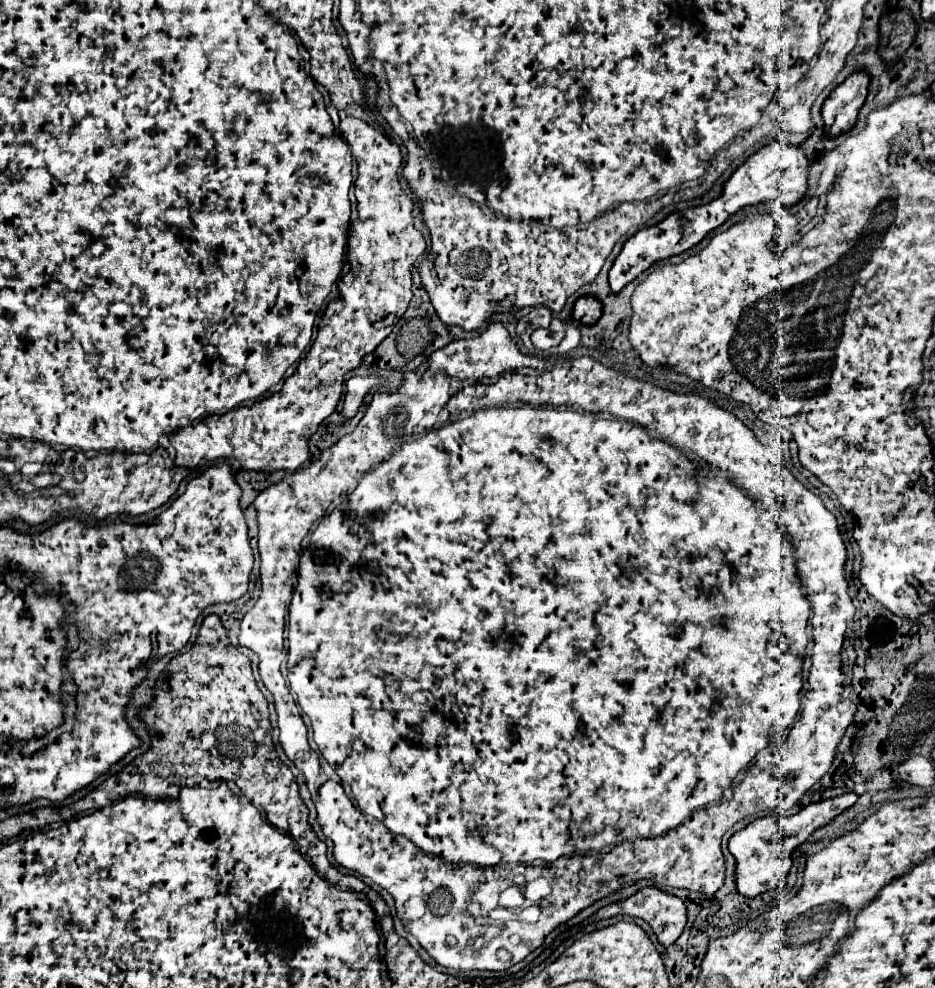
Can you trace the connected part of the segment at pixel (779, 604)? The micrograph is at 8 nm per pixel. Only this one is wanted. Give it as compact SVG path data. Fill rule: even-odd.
M491 322L491 324L489 324L489 328L487 328L487 330L485 330L485 332L483 332L483 334L481 334L481 336L477 336L477 338L469 338L469 340L457 340L457 342L451 342L451 344L447 344L447 346L445 346L445 348L441 348L441 350L435 350L435 352L433 352L433 354L431 354L431 356L429 356L429 360L427 360L427 364L425 364L425 366L419 366L419 368L417 368L417 370L413 370L413 372L407 372L407 374L405 374L405 380L403 380L403 386L401 386L401 388L399 388L399 390L397 390L397 392L395 392L395 394L393 394L393 392L381 392L381 394L375 394L375 396L373 396L373 400L371 400L371 404L369 404L369 408L367 408L367 412L365 412L365 416L363 416L363 418L361 418L361 422L359 422L359 424L357 424L357 428L355 428L355 430L353 430L353 432L351 432L351 434L347 434L347 436L345 436L345 438L343 438L343 440L341 440L341 442L337 442L337 444L333 444L333 446L331 446L331 448L327 448L327 450L325 450L325 452L323 452L323 454L321 454L321 456L319 456L319 460L315 460L315 462L313 462L313 464L311 464L311 466L309 466L309 468L305 468L305 470L297 470L297 472L291 472L291 474L287 474L287 476L285 476L285 478L283 478L283 480L281 480L281 482L279 482L279 484L273 484L273 486L269 486L269 488L265 488L265 490L263 490L263 492L261 492L261 494L259 494L259 498L257 498L257 500L255 500L255 502L253 502L253 506L255 506L255 510L257 510L257 516L259 516L259 556L261 556L261 568L259 568L259 582L261 582L261 596L259 596L259 600L257 600L257 602L255 602L255 604L253 604L253 608L251 608L251 610L249 610L249 612L247 612L247 614L245 614L245 616L243 616L243 620L241 620L241 624L239 624L239 636L237 636L237 638L239 638L239 644L241 644L241 646L245 646L245 648L251 648L251 650L253 650L253 652L255 652L255 654L257 654L257 656L259 656L259 673L260 673L260 676L261 676L261 678L262 678L262 681L263 681L263 684L265 684L265 688L267 688L267 690L269 690L269 692L271 692L271 694L273 694L273 700L275 700L275 710L277 710L277 716L279 716L279 730L281 730L281 736L279 736L279 742L281 742L281 748L283 748L283 750L285 750L285 754L287 754L287 756L289 756L289 760L291 760L291 762L293 762L293 764L295 764L295 766L297 766L297 768L299 768L299 770L301 770L301 772L303 772L303 776L305 776L305 780L307 780L307 786L309 786L309 792L311 792L311 798L313 798L313 802L315 802L315 808L317 808L317 822L319 822L319 826L321 826L321 830L323 830L323 834L325 834L325 836L327 836L327 838L331 838L331 840L333 840L333 844L335 844L335 848L333 848L333 856L335 856L335 860L337 860L337 862L339 862L339 864L341 864L341 866L345 866L345 868L349 868L349 870L355 870L355 872L359 872L359 874L361 874L361 876L367 876L367 878L371 878L371 880L373 880L373 882L375 882L375 884L379 884L379 886L381 886L381 888L385 888L385 890L387 890L387 892L389 892L389 894L391 894L391 896L393 896L393 900L395 900L395 904L397 904L397 918L399 918L399 920L401 920L401 922L403 922L403 926L405 926L405 930L407 930L407 928L409 928L409 932L411 932L411 934L413 934L413 936L415 936L415 938L417 938L417 942L419 942L419 944L421 944L421 946L423 946L423 948L425 948L425 950L427 950L427 954L429 954L429 956L431 956L431 958L433 958L433 960L437 960L437 964L441 964L441 966L447 966L447 968L453 968L453 970L457 970L457 972L465 972L465 970L493 970L493 972L495 972L495 970L507 970L507 968L509 968L509 966L513 966L513 964L517 964L517 962L519 962L519 960L523 960L523 958L525 958L525 956L527 956L527 954L531 954L531 952L533 952L533 950L535 950L535 948L537 948L537 946L541 946L541 942L543 942L543 938L545 938L545 936L547 936L547 934L549 934L549 932L551 932L551 930L553 930L553 928L557 928L557 926L559 926L559 924L561 924L561 922L567 922L567 920L569 920L569 918L573 918L573 916L575 916L575 914L577 914L577 912L581 912L581 910L583 910L583 908L587 908L587 906L591 906L591 904L593 904L593 902L595 902L595 900L601 900L601 898L605 898L605 896L607 896L607 894L611 894L611 892L615 892L615 890L617 890L617 888L619 888L619 886L621 886L621 878L623 878L623 876L627 876L627 874L635 874L635 872L639 872L639 874L643 874L643 878L651 878L651 880L653 880L653 882L655 882L655 884L659 884L659 886L673 886L673 888L687 888L687 890L691 890L691 892L701 892L701 894L707 894L707 896L711 896L711 894L715 894L715 892L717 892L717 890L719 890L719 888L721 888L721 886L723 886L723 882L725 882L725 858L723 858L723 852L721 852L721 838L723 838L723 834L725 834L725 832L727 832L727 830L729 830L729 828L733 828L733 826L735 826L735 824L737 824L737 822L739 822L739 820L743 820L743 818L747 818L747 816L753 816L753 814L759 814L759 812L767 812L767 810L775 810L775 808L777 808L777 810L779 810L779 812L783 812L783 810L791 810L791 808L793 808L793 806L795 806L795 804L797 804L797 802L799 802L799 798L801 798L801 796L803 796L803 794L805 794L805 792L807 792L807 790L809 790L809 788L811 788L811 786L813 786L813 784L815 784L815 782L817 782L817 780L819 780L819 778L821 778L821 776L823 776L823 774L825 774L825 772L827 772L827 770L829 770L829 766L831 766L831 762L833 762L833 756L835 756L835 750L837 750L837 744L839 744L839 740L841 740L841 738L843 738L843 734L845 734L845 730L847 730L847 726L849 726L849 724L851 724L851 722L853 722L853 714L855 714L855 704L853 704L853 702L843 702L843 698L841 698L841 694L843 694L843 690L845 690L845 688L849 688L849 684L851 684L851 666L853 666L853 664L855 664L855 650L853 650L853 632L851 632L851 630L853 630L853 606L851 606L851 598L849 598L849 594L847 594L847 580L845 580L845 574L843 574L843 564L845 564L845 544L843 544L843 540L841 540L841 534L839 534L839 528L837 528L837 520L835 520L835 516L833 516L833 514L831 514L831 512L829 512L829 510L827 510L827 508L825 508L825 506L823 506L823 502L821 502L821 498L819 498L819 496L815 496L815 494L811 494L811 492L809 492L809 490L807 490L807 488L805 488L805 486L803 486L803 484L801 484L801 482L799 482L799 480L797 480L797 478L795 478L795 476L793 476L793 474L791 474L791 472L789 472L789 468L787 468L787 466L785 466L785 462L783 462L783 460L781 460L781 458L779 458L779 456L775 456L775 454L771 454L771 452L769 452L769 450L767 450L767 448L765 448L765 446L761 446L761 444L759 444L759 442L757 442L757 440L755 440L755 436L753 436L753 432L751 432L751 430L749 430L749 428L747 428L747 426L745 426L745 424L743 424L743 422L741 422L741 420L737 420L737 416L735 416L735 414L731 414L731 412L727 412L727 410L723 410L723 408L717 408L717 406L713 406L713 404L711 404L711 402L707 402L707 400L703 400L703 398L699 398L699 396L695 396L695 394L689 394L689 396L685 396L685 394L673 394L673 392L669 392L669 390L663 390L663 388L657 388L657 386L653 386L653 384L647 384L647 382L641 382L641 380L633 380L633 378L627 378L627 376L623 376L623 374L619 374L619 372L615 372L615 370L611 370L611 368L605 368L605 366L601 366L601 364L599 364L599 362L595 362L595 360L591 360L591 358L589 358L589 356L583 356L583 358L577 358L577 360L559 360L559 358L537 358L537 356L527 356L527 354L521 354L521 352L519 352L519 348L517 348L517 346L515 346L515 342L513 342L513 338L511 338L511 334L509 334L509 332L507 332L507 328L505 328L505 326L503 326L503 324L499 324L499 322ZM443 408L447 408L447 410L449 410L449 414L451 414L451 416L453 416L453 418L455 418L455 416L459 416L459 414L461 414L461 412L463 412L463 410L469 410L469 412L475 412L475 410L477 410L477 412L475 412L475 416L469 416L469 418L465 418L465 420L457 420L457 422L451 422L451 424L447 424L447 426L441 426L441 428L435 428L435 424L437 424L437 418L439 418L439 412L441 412L441 410L443 410ZM703 460L705 460L705 462L707 462L707 464L709 464L709 466L711 466L711 468L713 468L713 470L715 470L715 472L717 472L717 474L725 474L725 476L727 476L727 478L729 478L729 480L727 480L727 478L725 478L725 476L715 476L715 474L713 474L713 472L711 472L711 468L709 468L709 466L707 466L707 464L705 464L705 462L703 462ZM315 522L319 522L319 526L317 526L317 528L315 528L315 532L313 532L313 534L311 534L311 544L309 544L309 546L307 546L307 548L305 548L305 552L303 552L303 556L301 556L301 562L299 562L299 552L301 552L301 542L303 542L303 538L305 538L305 536L307 536L307 534L309 534L309 532L311 532L311 528L313 528L313 524L315 524ZM795 548L797 548L797 550L799 550L799 578L798 578L798 570L797 570L797 566L796 566L796 558L795 558L795 551L796 551L796 549L795 549ZM297 564L299 564L299 572L297 572L297 588L295 588L295 592L293 592L293 586L294 586L294 585L295 585L295 584L296 584L296 583L295 583L295 582L294 582L294 583L293 583L293 574L295 574L295 570L297 570ZM287 614L289 614L289 636L287 636L287 640L289 640L289 660L287 660L287 668L289 668L289 682L291 682L291 690L293 690L293 692L295 692L295 694L297 694L297 700L299 700L299 704L301 704L301 708L303 708L303 712L305 712L305 714L307 714L307 716L309 716L309 720L311 720L311 728L313 728L313 740L315 740L315 744L317 744L317 746L319 746L319 752L321 752L321 754L323 754L323 758L325 758L325 760L327 760L327 762L329 762L329 766L331 766L331 768L333 768L333 770L335 770L335 772L337 772L337 776L339 776L339 778L341 778L341 782L343 782L343 784L345 784L345 786L347 786L347 788L349 788L349 790L351 790L351 796L353 796L353 798L355 798L355 800L357 800L357 804L359 804L359 806L361 806L361 810L363 810L363 812L361 812L361 810L357 810L357 808L355 808L355 804L353 804L353 802L351 802L351 798L349 798L349 796L347 796L347 794L345 794L345 790L343 790L343 786L342 786L342 784L341 784L341 783L340 783L340 782L336 782L336 781L333 781L333 780L327 780L327 781L326 781L326 782L325 782L325 787L321 787L321 784L319 784L319 774L321 774L321 762L319 762L319 754L317 754L317 752L315 752L315 750L311 750L311 746L309 746L309 740L307 740L307 728L305 728L305 722L303 722L303 718L301 718L301 714L299 714L299 708L297 708L297 704L295 704L295 700L293 700L293 696L291 696L291 692L289 692L289 686L287 686L287 682L285 682L285 680L283 680L283 676L281 676L281 670L279 670L279 668L281 668L281 662L283 662L283 660L285 660L285 648L283 648L283 628L285 628L285 616L287 616ZM807 642L809 642L809 644L808 644L808 647L807 647L807 650L806 650L806 651L807 651L807 654L810 654L810 652L811 652L811 660L813 660L813 664L811 664L811 670L809 670L809 674L807 674L807 682L805 682L805 688L803 688L803 680L801 680L801 666L803 666L803 658L805 658L805 646L807 646ZM767 736L770 736L770 739L771 739L771 740L773 740L773 738L774 738L774 737L776 737L776 736L780 736L780 746L777 746L777 748L773 748L773 764L771 764L771 766L769 766L769 768L765 768L765 770L759 770L759 766L757 766L757 764L751 764L751 766L749 766L749 768L747 768L747 764L749 764L749 762L751 762L751 760L753 760L753 758L755 758L755 754L757 754L757 752L759 752L759 750L761 750L761 748L765 748L765 746L767 746ZM743 768L747 768L747 770L745 770L745 778L743 778L743 780L741 780L741 782L739 782L739 784L737 784L737 786L733 786L733 794L731 794L731 800L729 800L729 802L723 802L723 804L721 804L721 806L719 806L719 808L709 808L709 810L699 810L699 808L703 808L703 806L707 806L707 804L709 804L709 802L715 802L715 800L719 800L719 798L721 798L721 794L723 794L723 790L727 790L727 788L729 788L729 786L731 786L731 782L733 782L733 778L735 778L735 776L737 776L737 772L739 772L739 770L743 770ZM603 846L611 846L611 850L607 850L607 852L599 852L599 854L583 854L583 852L587 852L587 850L599 850L599 848L603 848ZM439 856L445 856L445 860L449 860L449 862L467 862L467 864L463 864L463 866L447 866L447 864L445 864L445 862L443 862L443 860L441 860L441 858L439 858ZM533 860L543 860L543 862L553 862L553 864L551 864L551 866L541 866L541 868L533 868L533 878L537 878L537 876L543 876L543 878L547 878L547 880L549 880L549 884L551 884L551 888L553 888L553 890L551 890L551 894L549 894L549 896L547 896L547 898L545 898L545 900L541 900L541 902L539 902L539 908L541 908L541 918L539 918L539 920L537 920L537 922L535 922L535 924L523 924L523 922L517 922L517 920L503 920L503 918L491 918L491 910L495 910L495 908L499 908L499 902L498 902L498 901L499 901L499 896L500 896L500 893L501 893L501 892L502 892L502 891L504 891L504 890L505 890L505 888L509 888L509 886L513 886L513 878L515 878L515 876L517 876L517 868L503 868L503 866L497 866L497 868L489 868L489 870L487 870L487 868L485 868L485 870L483 870L483 868L475 868L475 866L473 866L473 864L479 864L479 866L495 866L495 864L499 864L499 862L509 862L509 864L519 864L519 862L533 862ZM437 890L447 890L447 892L449 892L449 894L451 894L451 900L449 900L449 898L447 898L447 900L445 900L445 898L435 898L435 892L437 892Z

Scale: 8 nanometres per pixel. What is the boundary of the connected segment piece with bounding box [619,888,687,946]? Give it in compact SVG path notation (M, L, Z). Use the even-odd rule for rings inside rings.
M641 888L619 902L621 914L645 920L663 946L671 946L687 924L687 906L681 898L657 888Z

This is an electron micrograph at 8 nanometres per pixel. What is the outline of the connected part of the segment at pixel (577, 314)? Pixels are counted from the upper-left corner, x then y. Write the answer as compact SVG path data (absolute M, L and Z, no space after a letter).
M593 296L579 298L571 312L571 320L575 324L585 324L585 326L595 324L599 320L599 316L601 316L601 302Z

